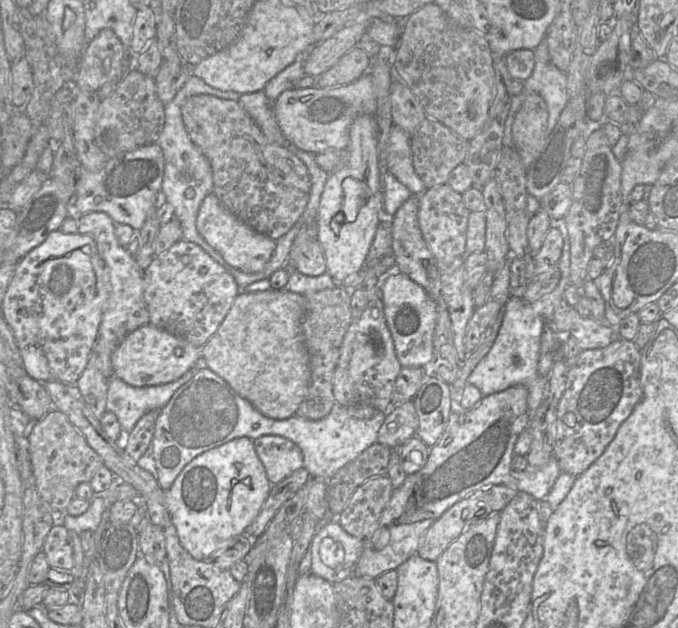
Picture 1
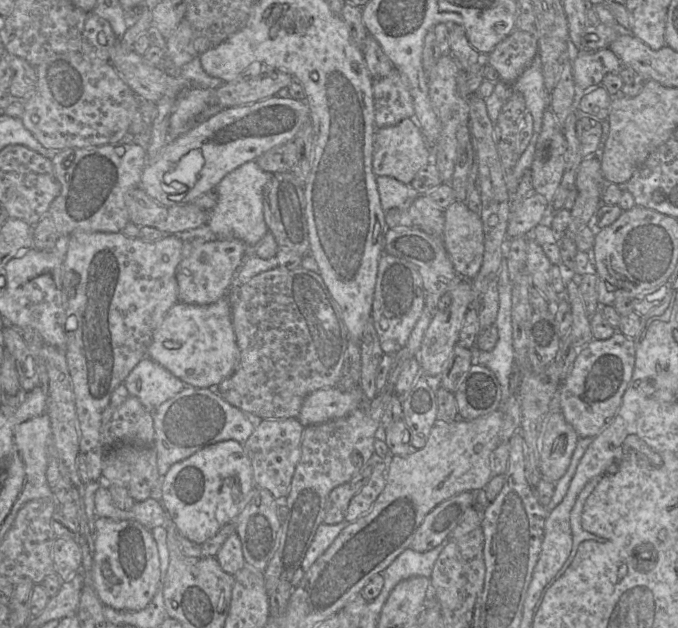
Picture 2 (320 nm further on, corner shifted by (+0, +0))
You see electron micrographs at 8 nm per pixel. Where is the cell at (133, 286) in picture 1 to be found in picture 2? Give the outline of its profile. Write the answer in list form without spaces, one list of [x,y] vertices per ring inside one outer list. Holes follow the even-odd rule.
[[[75,230],[69,236],[67,252],[63,259],[62,283],[70,289],[71,275],[76,273],[79,282],[75,296],[63,302],[67,317],[75,316],[77,328],[68,331],[65,356],[72,381],[76,413],[79,421],[79,451],[88,466],[90,481],[102,477],[106,449],[101,444],[100,427],[102,413],[110,404],[113,391],[122,384],[138,362],[147,355],[153,333],[168,310],[178,302],[176,267],[187,252],[187,245],[175,235],[164,235],[155,242],[128,238],[122,232],[85,232]]]

